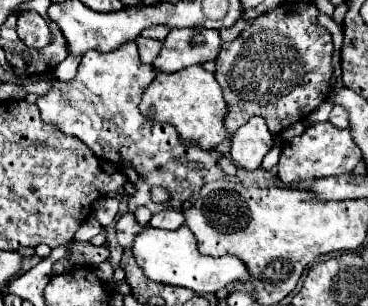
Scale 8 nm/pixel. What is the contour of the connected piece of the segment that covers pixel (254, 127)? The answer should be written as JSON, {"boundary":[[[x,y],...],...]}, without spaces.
{"boundary":[[[255,116],[243,124],[231,140],[231,160],[243,170],[257,170],[273,146],[273,134],[263,118]]]}

